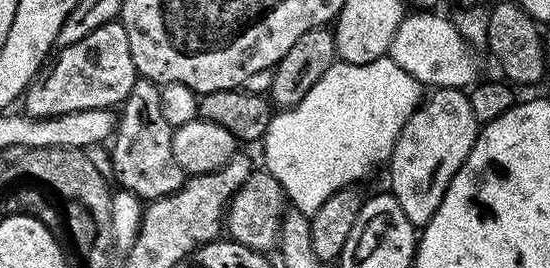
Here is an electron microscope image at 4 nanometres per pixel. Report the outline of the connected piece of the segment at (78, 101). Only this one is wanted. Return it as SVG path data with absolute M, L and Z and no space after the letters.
M122 22L101 26L58 54L59 57L54 57L55 65L53 60L42 75L31 81L22 97L21 104L27 107L24 108L26 115L34 116L36 120L73 114L77 110L114 109L122 105L129 90L133 90L137 73L133 54L129 51L129 34Z

